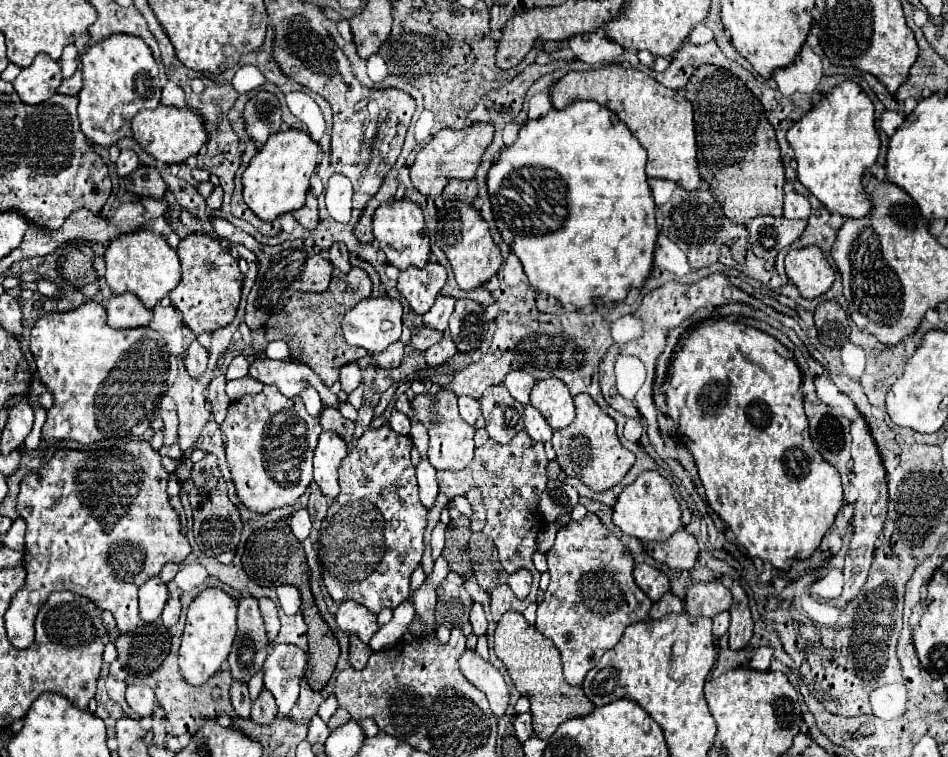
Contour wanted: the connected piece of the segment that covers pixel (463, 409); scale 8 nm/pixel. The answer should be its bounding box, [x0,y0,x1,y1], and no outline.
[459,396,481,426]

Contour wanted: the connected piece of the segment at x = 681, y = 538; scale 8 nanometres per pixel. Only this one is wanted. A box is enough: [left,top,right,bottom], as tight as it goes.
[643,530,699,570]

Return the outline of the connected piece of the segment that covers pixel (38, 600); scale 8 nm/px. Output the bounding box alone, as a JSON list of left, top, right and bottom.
[5,440,191,648]

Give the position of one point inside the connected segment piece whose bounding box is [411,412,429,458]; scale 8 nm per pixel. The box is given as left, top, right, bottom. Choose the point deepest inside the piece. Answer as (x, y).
(419, 435)

